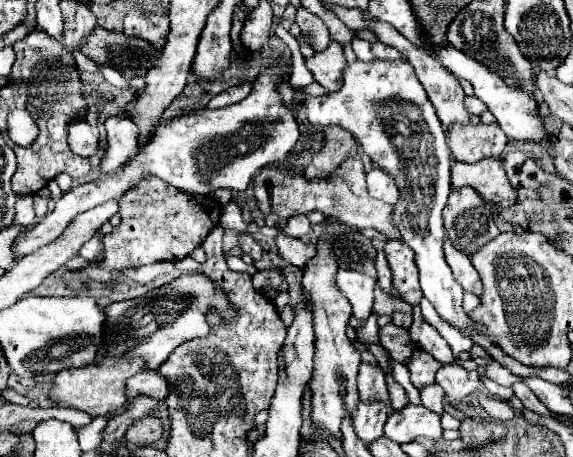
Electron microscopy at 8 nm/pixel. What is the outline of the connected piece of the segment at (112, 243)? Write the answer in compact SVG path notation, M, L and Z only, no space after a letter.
M147 177L129 189L119 201L119 225L103 237L103 259L73 271L81 279L113 285L125 269L151 265L157 261L179 261L205 241L205 235L219 223L219 203L203 197L189 195L169 187L157 177Z

